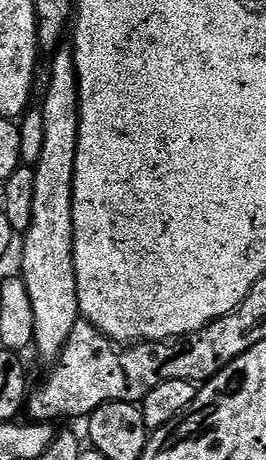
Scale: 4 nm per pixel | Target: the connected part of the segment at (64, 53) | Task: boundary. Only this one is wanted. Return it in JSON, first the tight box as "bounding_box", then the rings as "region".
{"bounding_box":[21,46,81,362],"region":[[[61,46],[52,56],[45,102],[39,106],[43,114],[43,150],[35,165],[34,214],[28,232],[24,233],[25,249],[21,252],[23,286],[33,311],[32,343],[37,344],[38,354],[48,362],[56,361],[61,355],[81,316],[73,257],[73,187],[80,136],[81,95],[74,53]]]}

